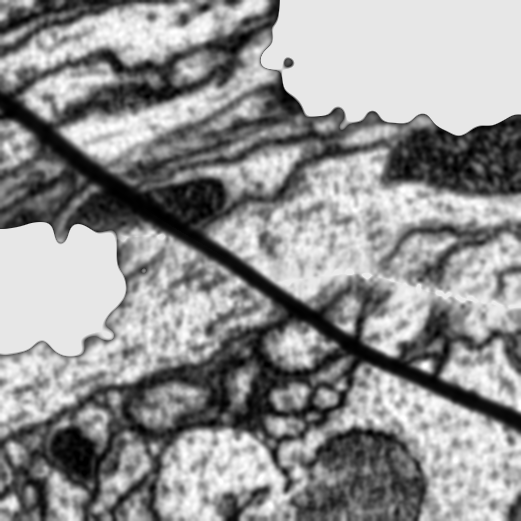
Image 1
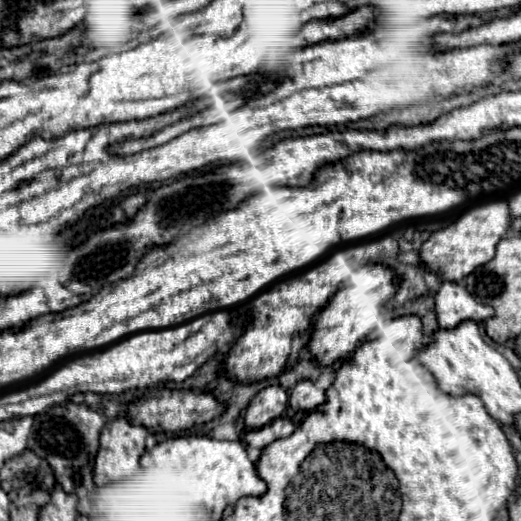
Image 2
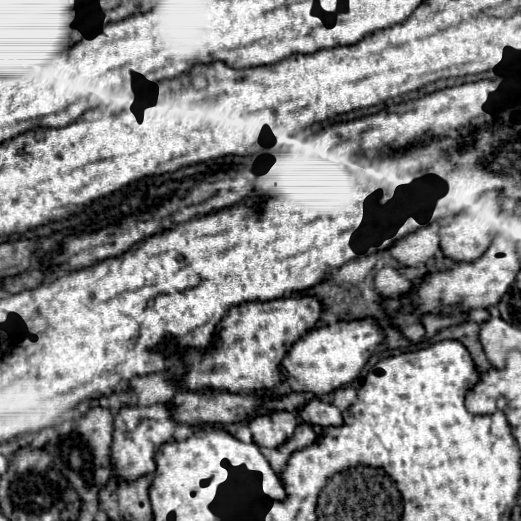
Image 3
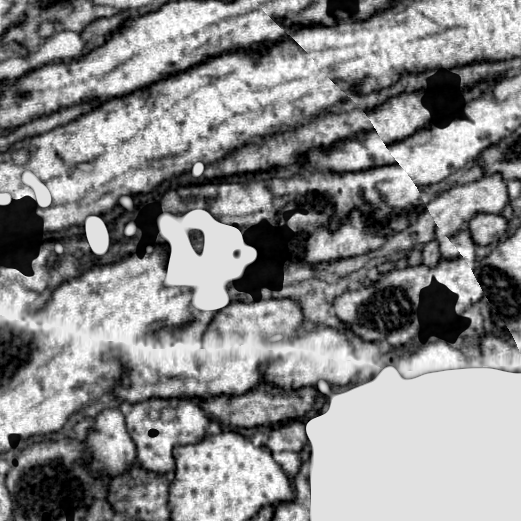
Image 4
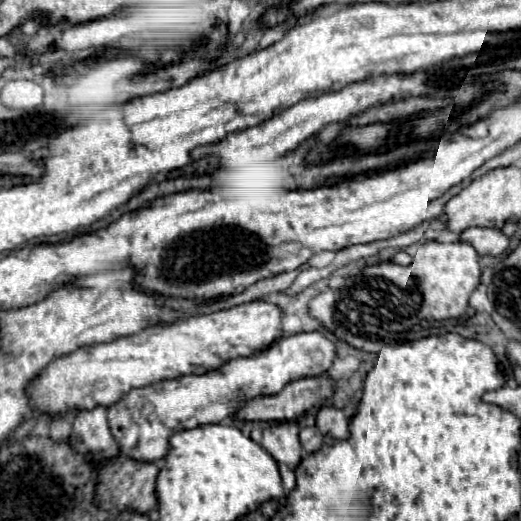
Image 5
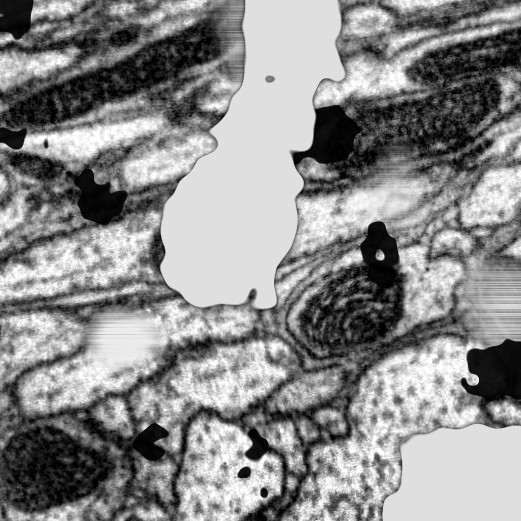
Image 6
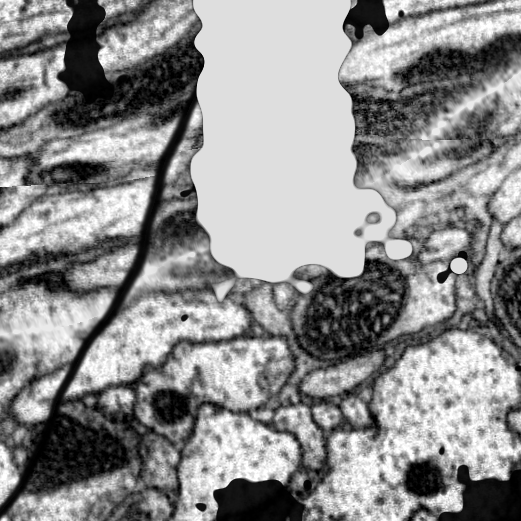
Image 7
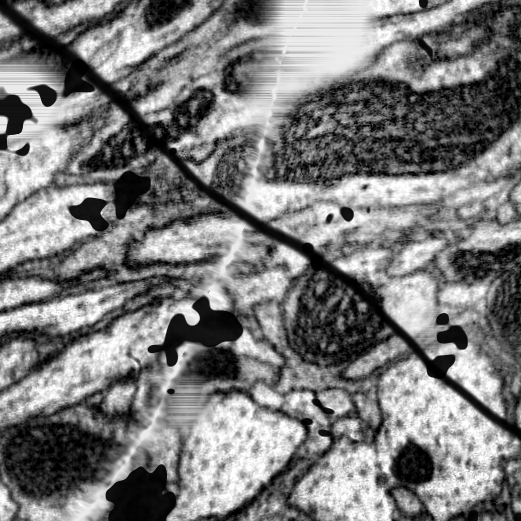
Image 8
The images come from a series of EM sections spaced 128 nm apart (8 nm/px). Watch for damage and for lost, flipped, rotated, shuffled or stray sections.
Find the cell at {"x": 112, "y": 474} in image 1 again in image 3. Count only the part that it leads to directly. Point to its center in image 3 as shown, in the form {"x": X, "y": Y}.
{"x": 137, "y": 431}

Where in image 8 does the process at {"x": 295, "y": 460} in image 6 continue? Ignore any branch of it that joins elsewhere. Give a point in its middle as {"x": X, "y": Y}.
{"x": 301, "y": 405}

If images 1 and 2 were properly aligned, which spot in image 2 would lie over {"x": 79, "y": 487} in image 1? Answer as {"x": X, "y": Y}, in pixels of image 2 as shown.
{"x": 62, "y": 480}

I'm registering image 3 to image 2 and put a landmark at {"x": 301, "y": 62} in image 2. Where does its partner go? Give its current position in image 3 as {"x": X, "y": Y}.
{"x": 304, "y": 58}

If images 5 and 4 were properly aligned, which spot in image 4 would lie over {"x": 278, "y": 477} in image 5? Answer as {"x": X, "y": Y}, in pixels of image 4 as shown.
{"x": 288, "y": 478}

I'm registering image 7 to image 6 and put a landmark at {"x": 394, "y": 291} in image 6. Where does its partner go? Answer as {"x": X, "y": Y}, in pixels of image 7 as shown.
{"x": 408, "y": 287}

